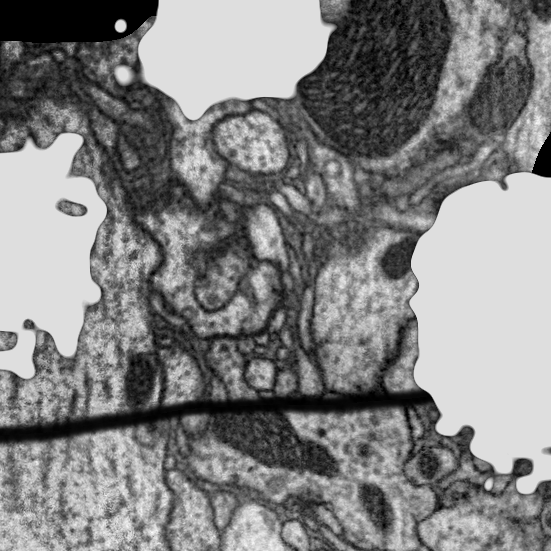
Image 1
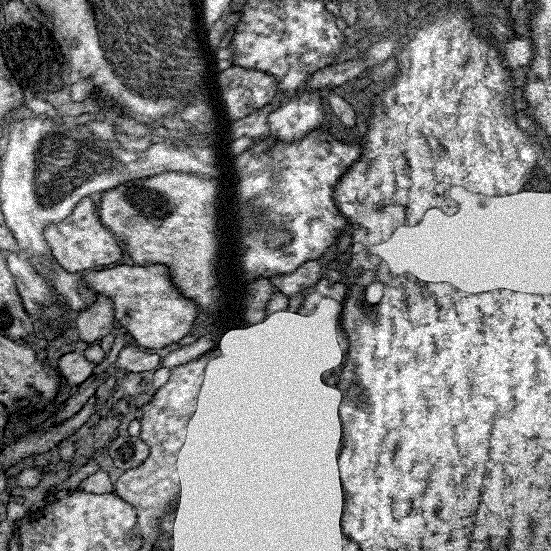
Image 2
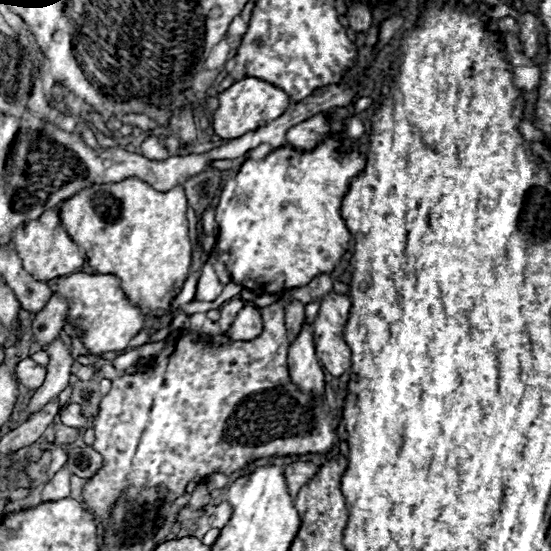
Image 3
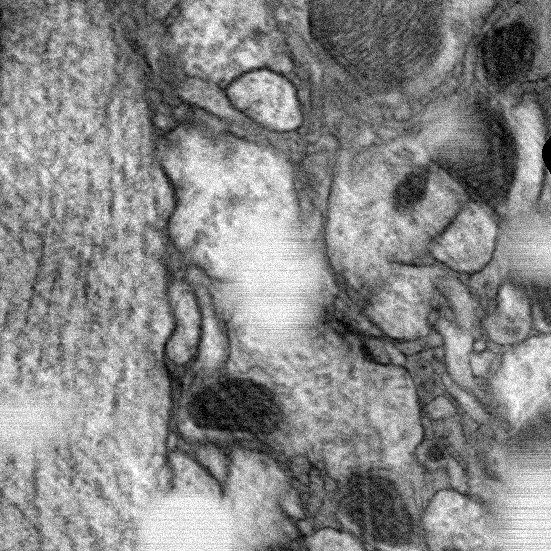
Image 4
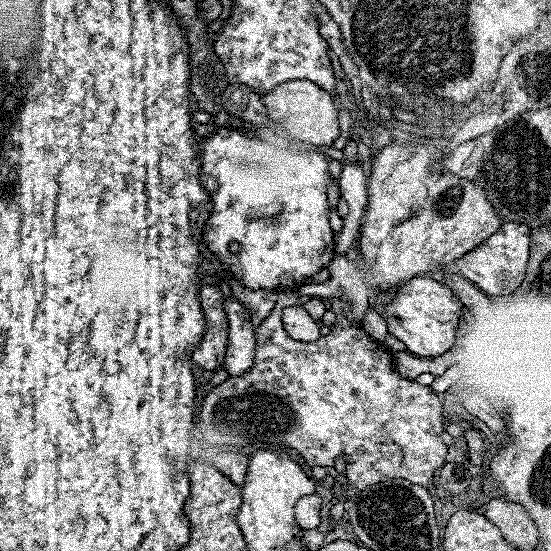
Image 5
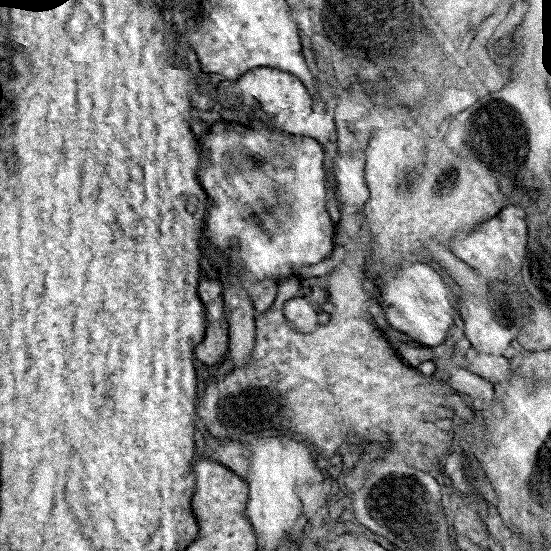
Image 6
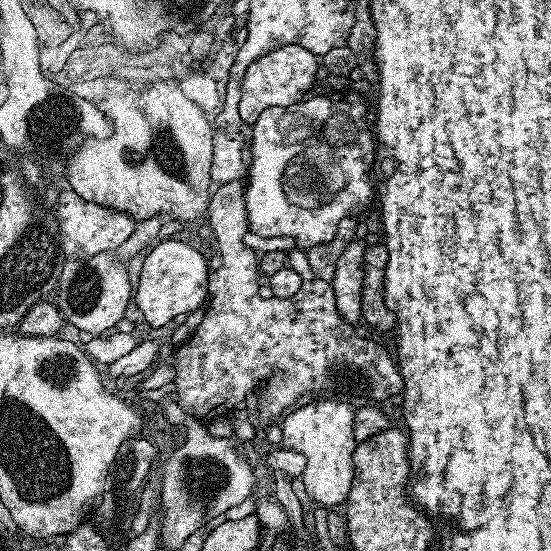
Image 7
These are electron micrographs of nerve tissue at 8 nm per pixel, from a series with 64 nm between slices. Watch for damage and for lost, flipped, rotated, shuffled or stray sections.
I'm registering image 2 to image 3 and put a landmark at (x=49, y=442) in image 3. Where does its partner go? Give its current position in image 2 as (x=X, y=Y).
(x=93, y=432)

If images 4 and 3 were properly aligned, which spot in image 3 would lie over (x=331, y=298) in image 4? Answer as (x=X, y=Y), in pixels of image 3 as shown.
(x=185, y=307)

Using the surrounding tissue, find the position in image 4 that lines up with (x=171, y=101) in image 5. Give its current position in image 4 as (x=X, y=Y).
(x=133, y=95)

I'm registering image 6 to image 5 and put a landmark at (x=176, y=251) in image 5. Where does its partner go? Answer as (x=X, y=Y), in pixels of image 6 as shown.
(x=175, y=248)

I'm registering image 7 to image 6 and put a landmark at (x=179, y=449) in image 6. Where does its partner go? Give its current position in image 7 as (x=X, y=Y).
(x=417, y=414)

